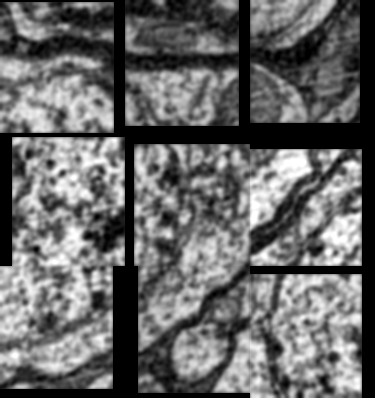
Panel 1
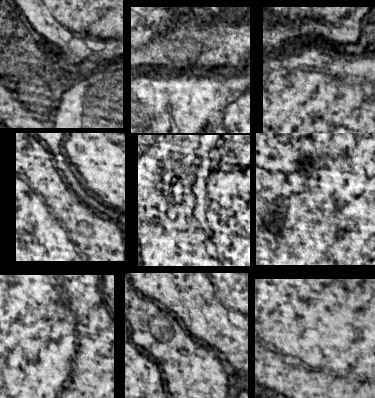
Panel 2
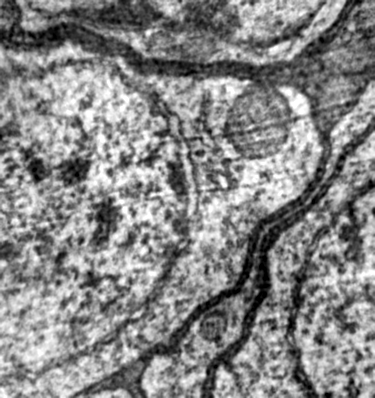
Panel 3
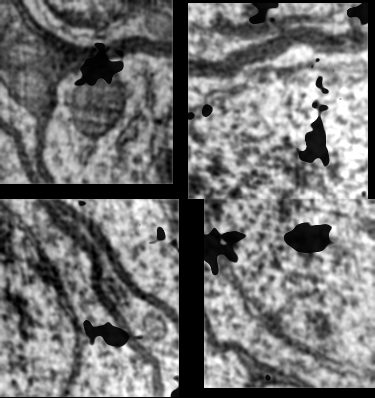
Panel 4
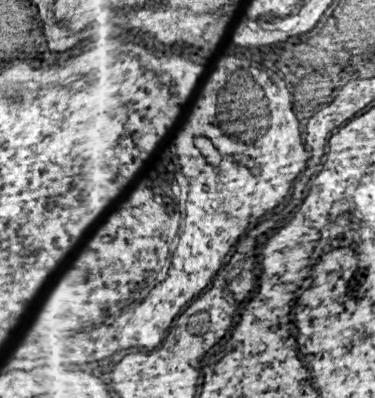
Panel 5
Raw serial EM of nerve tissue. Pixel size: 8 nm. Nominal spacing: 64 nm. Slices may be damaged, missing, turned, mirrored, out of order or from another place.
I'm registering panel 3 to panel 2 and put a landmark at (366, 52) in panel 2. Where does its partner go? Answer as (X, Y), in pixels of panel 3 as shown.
(15, 44)

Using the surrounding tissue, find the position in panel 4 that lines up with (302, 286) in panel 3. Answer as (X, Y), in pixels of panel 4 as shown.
(59, 287)

